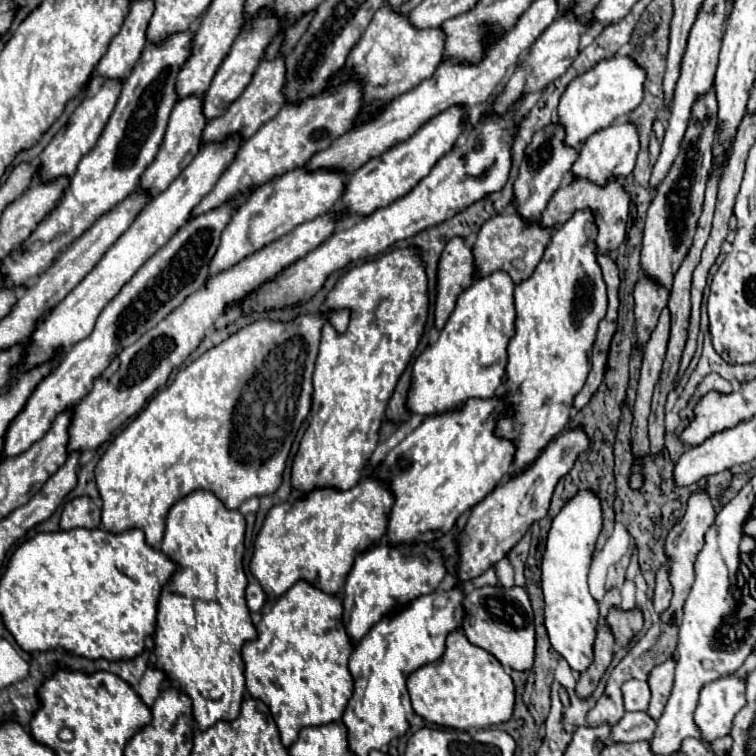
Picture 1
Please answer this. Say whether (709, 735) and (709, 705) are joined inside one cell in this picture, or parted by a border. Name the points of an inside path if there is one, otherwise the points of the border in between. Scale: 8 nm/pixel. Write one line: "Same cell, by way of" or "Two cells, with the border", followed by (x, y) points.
Same cell, by way of (704, 726)

